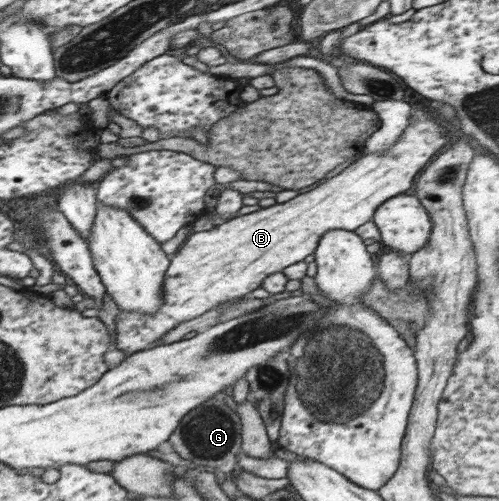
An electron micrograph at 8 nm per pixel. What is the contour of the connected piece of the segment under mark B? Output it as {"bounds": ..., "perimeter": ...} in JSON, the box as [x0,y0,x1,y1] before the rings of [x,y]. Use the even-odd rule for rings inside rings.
{"bounds":[114,102,448,356],"perimeter":[[[417,102],[416,112],[410,115],[410,123],[392,147],[384,151],[376,151],[376,153],[363,153],[360,158],[332,179],[326,179],[316,188],[299,194],[285,203],[277,203],[252,214],[228,219],[210,230],[195,232],[187,236],[182,247],[180,246],[180,249],[173,254],[174,257],[170,260],[165,272],[162,306],[154,314],[138,314],[120,310],[115,319],[116,344],[114,347],[122,350],[125,356],[130,356],[139,350],[150,349],[156,346],[156,341],[162,340],[162,337],[166,336],[166,333],[174,329],[178,323],[196,318],[224,301],[250,295],[255,288],[262,286],[262,281],[266,277],[282,272],[286,266],[302,262],[306,256],[314,254],[322,234],[328,230],[354,231],[365,222],[373,220],[378,206],[389,198],[408,192],[416,174],[448,144],[448,138],[444,135],[446,131],[447,128],[443,128],[437,122],[431,110]]]}

